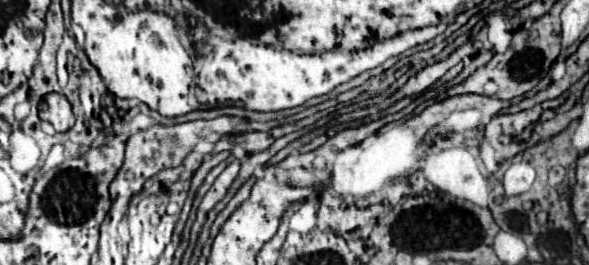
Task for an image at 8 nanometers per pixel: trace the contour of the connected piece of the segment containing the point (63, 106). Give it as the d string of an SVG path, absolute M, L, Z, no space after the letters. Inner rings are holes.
M46 94L38 104L40 118L50 122L56 132L66 132L74 126L70 102L62 94Z

